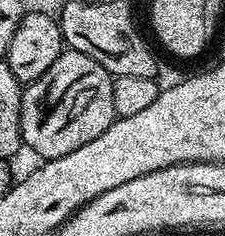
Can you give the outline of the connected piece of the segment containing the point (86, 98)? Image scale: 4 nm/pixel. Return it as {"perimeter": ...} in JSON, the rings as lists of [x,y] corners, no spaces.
{"perimeter":[[[71,49],[60,52],[58,61],[34,82],[23,88],[20,97],[20,138],[41,160],[57,159],[94,141],[118,116],[114,109],[113,76],[98,61]]]}

